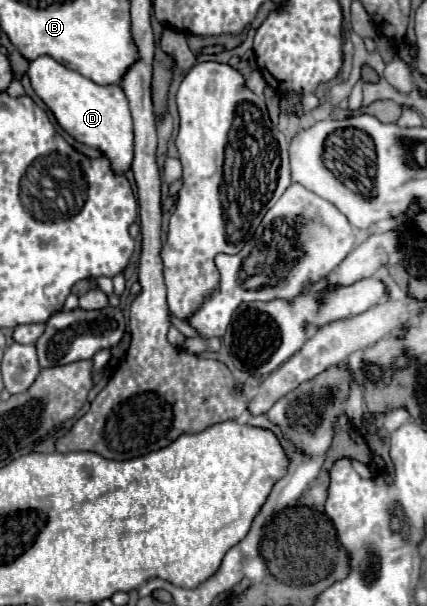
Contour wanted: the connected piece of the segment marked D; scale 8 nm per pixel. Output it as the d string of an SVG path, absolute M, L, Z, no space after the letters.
M51 56L29 62L29 78L37 96L55 114L59 126L77 142L97 148L111 160L113 174L125 174L133 162L133 122L121 86L99 86L89 78L65 68Z

